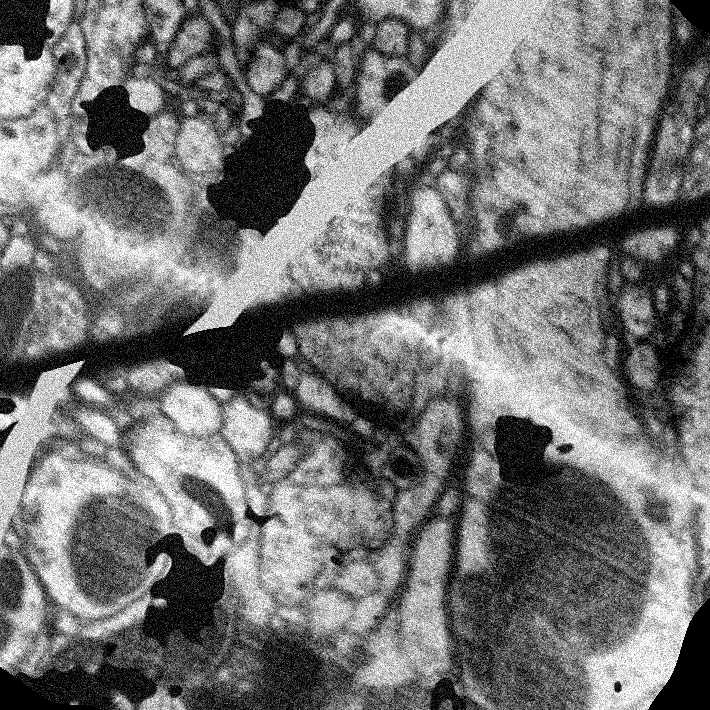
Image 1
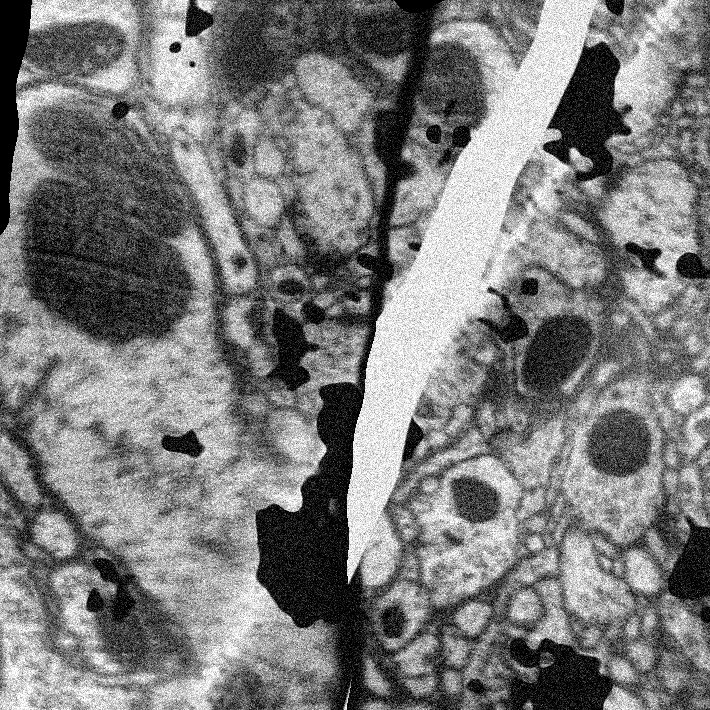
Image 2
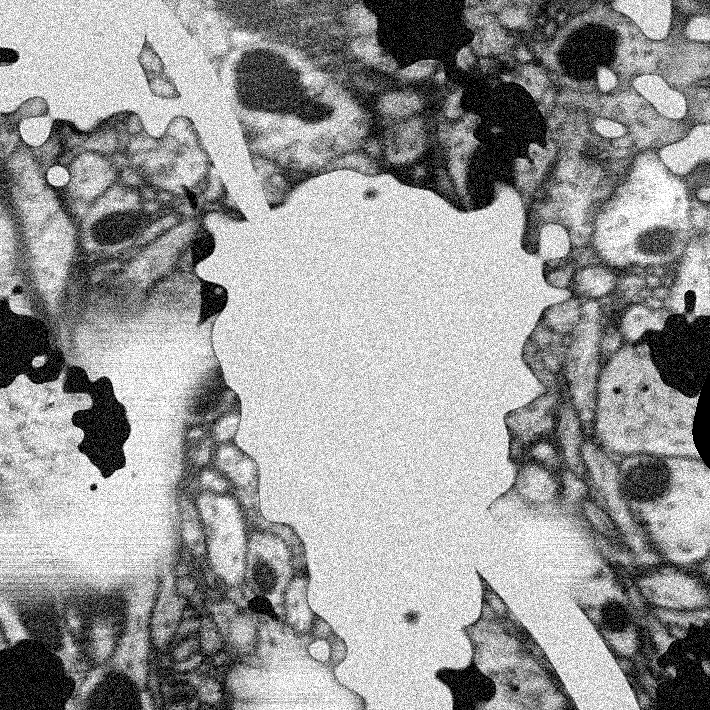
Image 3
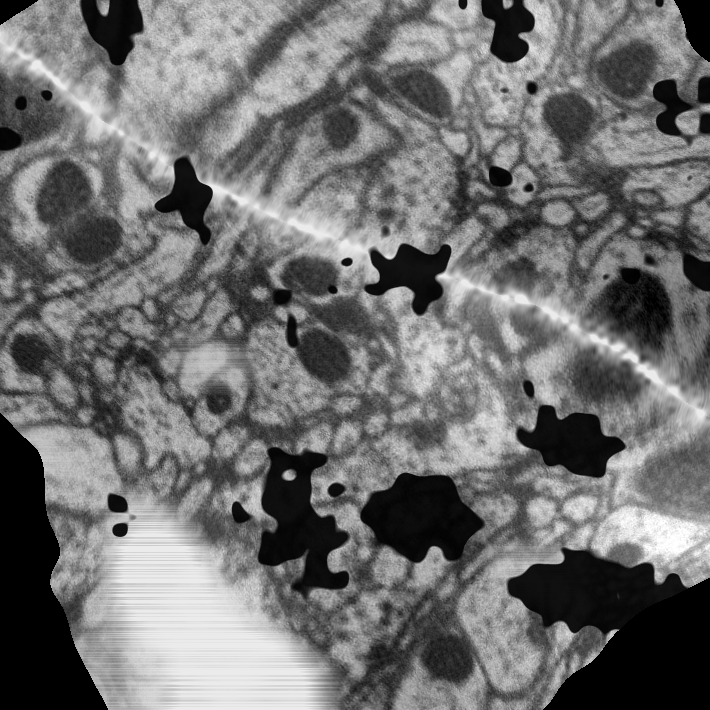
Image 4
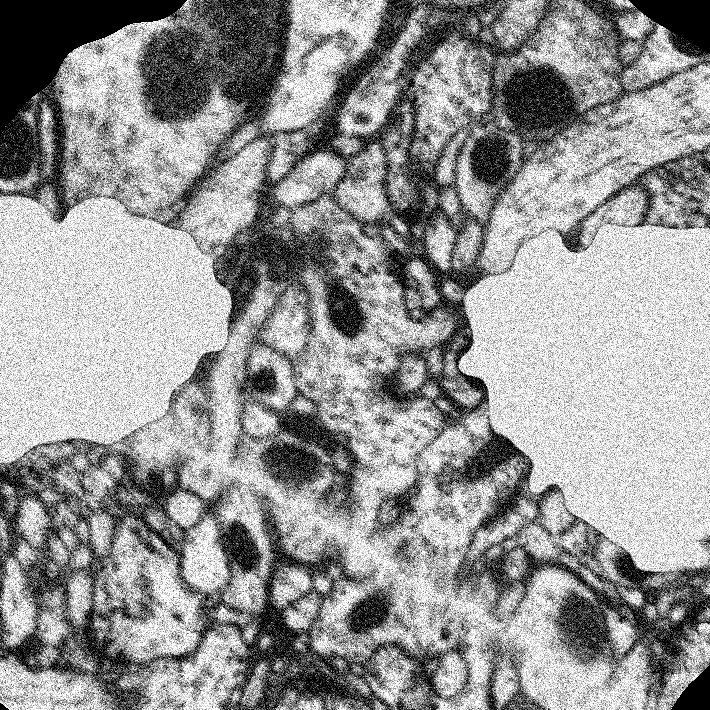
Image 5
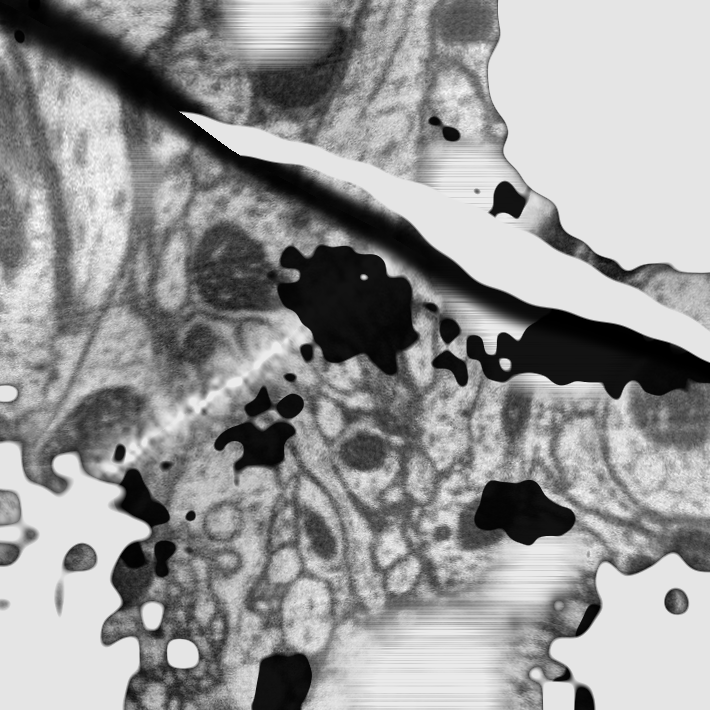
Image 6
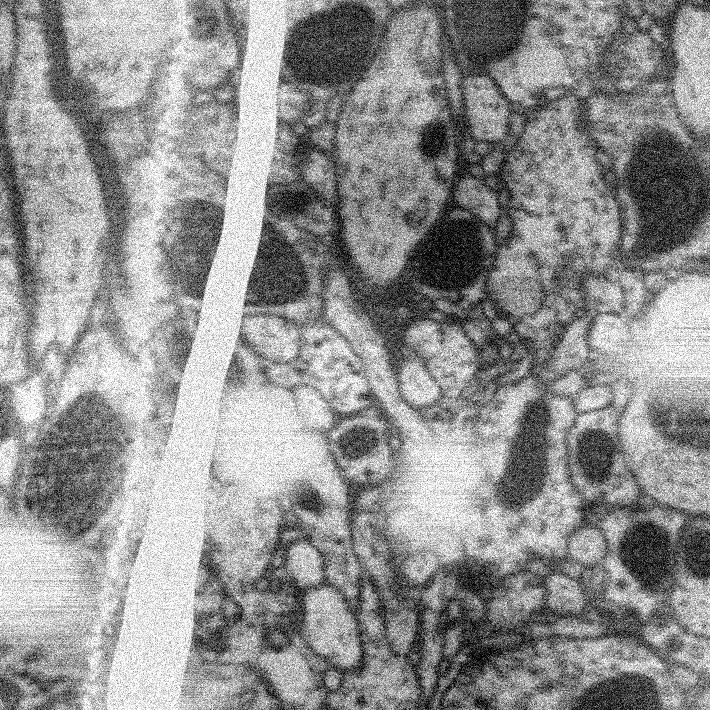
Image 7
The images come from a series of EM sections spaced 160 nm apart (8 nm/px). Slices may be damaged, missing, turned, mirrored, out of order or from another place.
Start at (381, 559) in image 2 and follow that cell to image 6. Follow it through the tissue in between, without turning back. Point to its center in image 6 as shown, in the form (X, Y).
(307, 615)

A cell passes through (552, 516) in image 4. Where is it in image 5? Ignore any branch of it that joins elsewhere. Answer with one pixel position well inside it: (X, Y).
(540, 544)

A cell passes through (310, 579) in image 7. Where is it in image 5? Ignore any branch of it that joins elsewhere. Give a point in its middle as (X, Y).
(186, 508)

